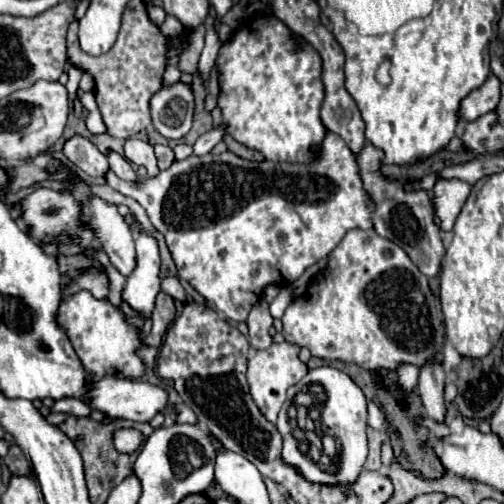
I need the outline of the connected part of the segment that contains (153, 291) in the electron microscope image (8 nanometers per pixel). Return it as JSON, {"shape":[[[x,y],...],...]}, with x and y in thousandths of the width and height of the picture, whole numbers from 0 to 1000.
{"shape":[[[278,462],[270,470],[270,534],[250,554],[242,573],[242,597],[278,621],[278,629],[302,629],[310,585],[317,581],[317,506],[310,474]]]}

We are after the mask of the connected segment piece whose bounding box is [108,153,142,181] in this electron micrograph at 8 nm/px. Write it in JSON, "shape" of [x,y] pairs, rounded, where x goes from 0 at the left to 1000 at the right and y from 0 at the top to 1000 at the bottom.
{"shape":[[[218,304],[218,308],[214,308],[214,319],[218,319],[218,335],[230,339],[230,347],[234,347],[238,355],[246,355],[246,359],[278,359],[278,355],[282,355],[282,351],[258,331],[258,323],[254,323],[242,308]]]}

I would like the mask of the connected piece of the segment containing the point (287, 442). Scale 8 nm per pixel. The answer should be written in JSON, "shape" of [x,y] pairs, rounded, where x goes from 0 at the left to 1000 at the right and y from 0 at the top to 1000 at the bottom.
{"shape":[[[631,728],[631,732],[619,732],[607,740],[607,748],[587,760],[575,776],[571,776],[571,788],[583,788],[591,776],[599,776],[599,768],[607,764],[619,764],[619,760],[631,760],[643,768],[643,784],[647,784],[647,796],[643,796],[643,808],[639,808],[639,847],[651,851],[663,871],[675,879],[675,895],[667,899],[663,911],[647,915],[647,923],[627,923],[615,907],[599,903],[595,891],[591,891],[591,875],[583,871],[579,863],[579,851],[575,851],[575,839],[571,839],[571,808],[579,796],[567,796],[556,823],[552,823],[552,835],[548,835],[548,847],[560,863],[560,875],[563,875],[563,887],[560,887],[560,911],[579,923],[607,954],[615,958],[627,958],[627,962],[698,962],[706,958],[722,919],[726,919],[726,907],[730,907],[730,875],[726,875],[726,792],[722,792],[722,780],[714,776],[714,768],[679,736],[663,732],[663,728]]]}

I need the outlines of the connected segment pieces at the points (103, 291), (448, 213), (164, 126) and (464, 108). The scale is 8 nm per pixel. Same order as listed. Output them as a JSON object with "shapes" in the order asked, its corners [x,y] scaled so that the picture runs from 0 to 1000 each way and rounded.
{"shapes":[[[[171,530],[171,534],[159,534],[155,550],[143,550],[123,565],[123,589],[139,593],[147,581],[171,573],[190,593],[206,597],[214,593],[214,569],[218,569],[218,554],[214,554],[210,530]]],[[[893,355],[893,359],[869,359],[857,375],[861,407],[865,407],[865,427],[877,438],[877,458],[893,458],[917,407],[921,395],[933,387],[933,367],[925,359]]],[[[353,165],[349,173],[325,169],[298,204],[302,244],[329,276],[361,276],[381,256],[385,192],[373,169]]],[[[972,149],[960,173],[937,181],[937,188],[921,196],[921,204],[913,208],[913,236],[917,240],[948,236],[968,220],[980,220],[988,200],[992,200],[992,157],[984,149]]]]}

